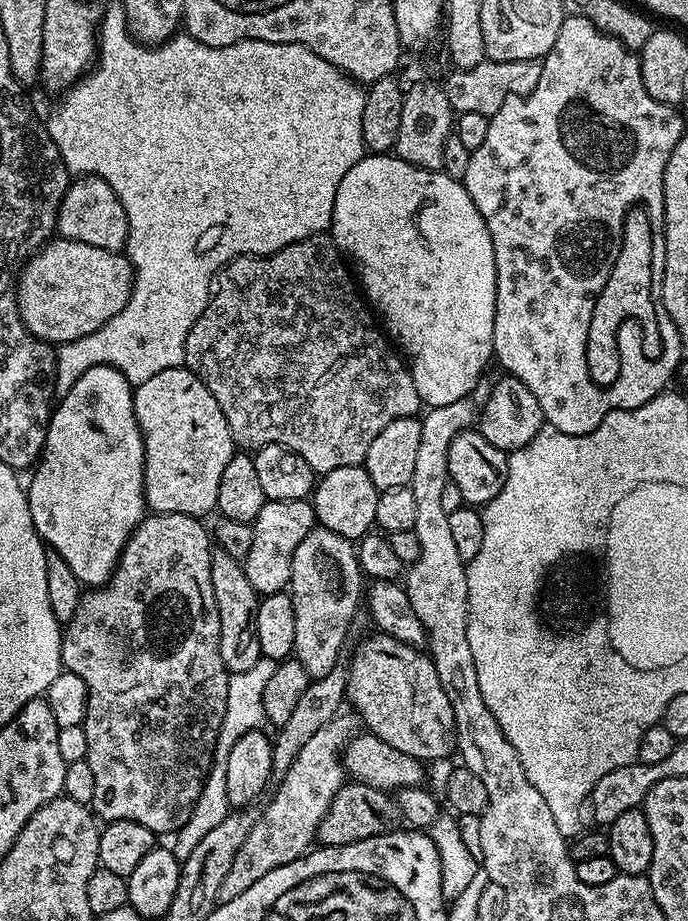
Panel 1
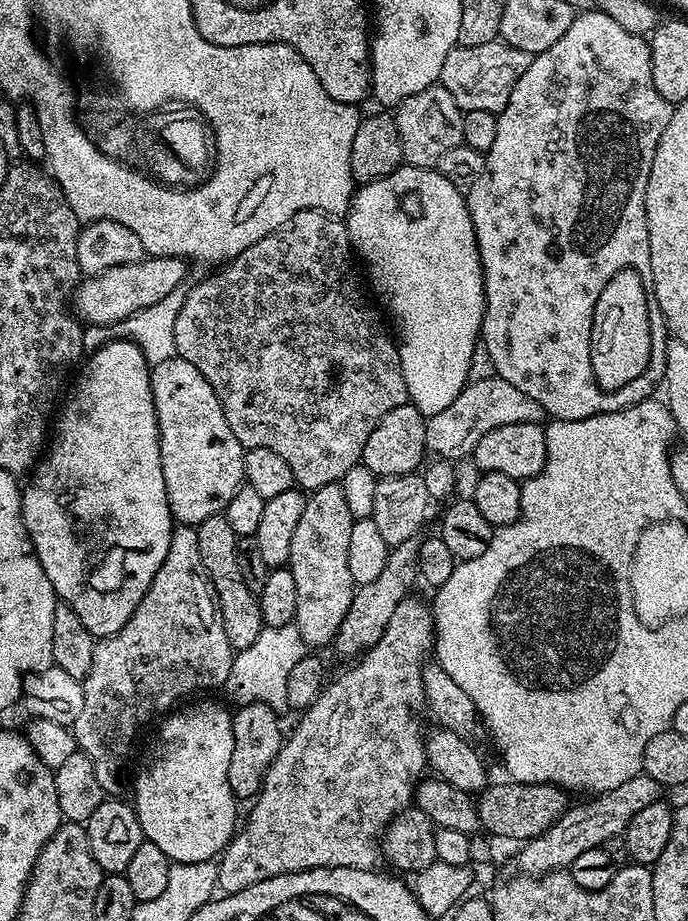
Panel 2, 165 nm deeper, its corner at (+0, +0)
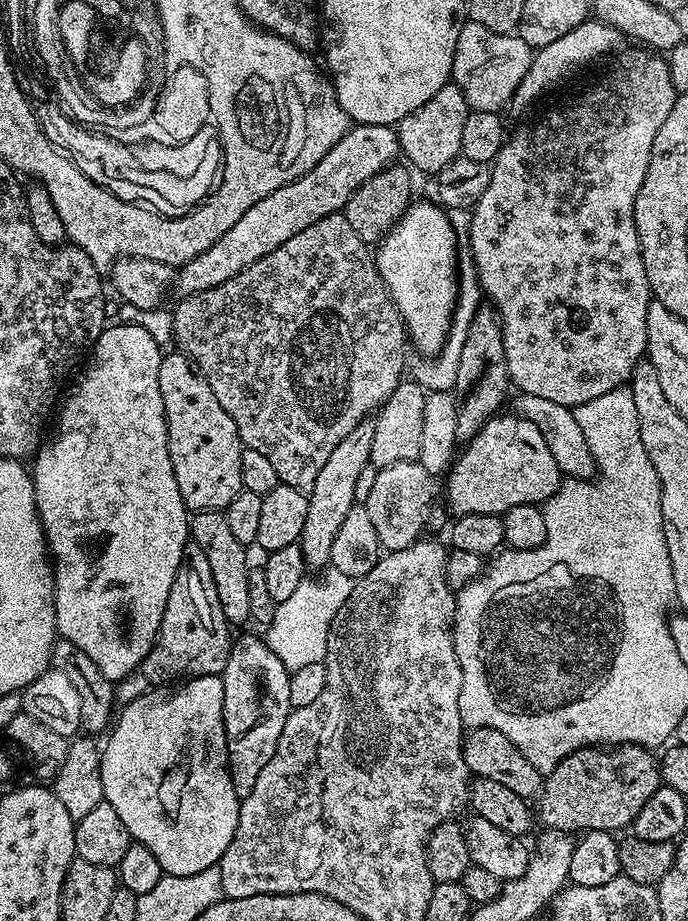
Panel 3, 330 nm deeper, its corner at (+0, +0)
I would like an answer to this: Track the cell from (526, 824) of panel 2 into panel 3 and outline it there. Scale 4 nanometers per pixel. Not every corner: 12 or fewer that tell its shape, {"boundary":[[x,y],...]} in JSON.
{"boundary":[[640,744],[579,748],[547,773],[544,828],[627,829],[662,786]]}

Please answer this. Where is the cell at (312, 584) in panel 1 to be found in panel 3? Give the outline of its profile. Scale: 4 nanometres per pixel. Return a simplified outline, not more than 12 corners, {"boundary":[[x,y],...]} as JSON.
{"boundary":[[374,419],[330,450],[307,493],[298,543],[309,569],[329,567],[358,502]]}

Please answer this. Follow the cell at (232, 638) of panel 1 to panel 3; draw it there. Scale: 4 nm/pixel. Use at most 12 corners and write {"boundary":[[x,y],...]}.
{"boundary":[[193,511],[229,625],[250,620],[250,561],[223,511]]}

